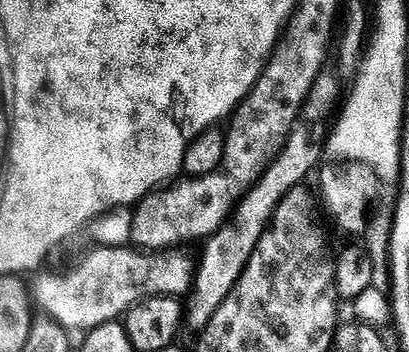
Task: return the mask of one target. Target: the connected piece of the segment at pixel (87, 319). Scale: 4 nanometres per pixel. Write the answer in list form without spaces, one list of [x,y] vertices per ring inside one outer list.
[[[100,246],[67,277],[50,282],[50,298],[45,313],[69,332],[88,332],[121,319],[126,312],[148,297],[183,297],[193,289],[196,264],[183,249],[144,251],[128,246]]]

